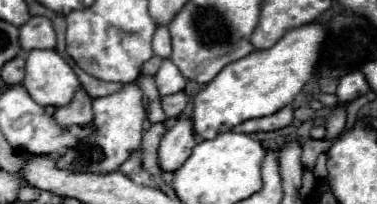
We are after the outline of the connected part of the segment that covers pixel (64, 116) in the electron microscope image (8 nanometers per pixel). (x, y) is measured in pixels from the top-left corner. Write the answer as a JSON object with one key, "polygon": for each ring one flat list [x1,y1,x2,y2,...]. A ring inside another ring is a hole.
{"polygon":[[81,86,71,104,63,106,55,112,57,122,61,122,61,126,69,126,69,124,89,124,93,120,93,110,91,110,91,98,87,94,87,90]]}

